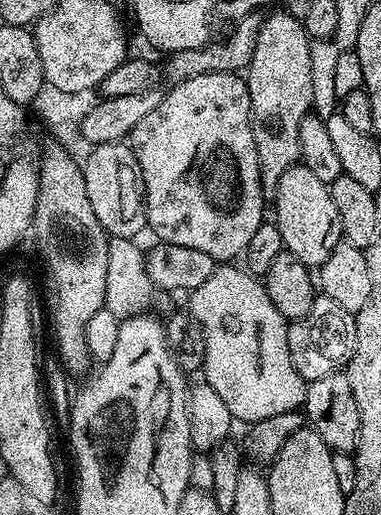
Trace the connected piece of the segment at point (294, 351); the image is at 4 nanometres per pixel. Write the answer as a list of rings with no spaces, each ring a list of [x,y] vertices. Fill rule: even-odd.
[[[323,294],[317,295],[314,303],[308,306],[306,318],[298,318],[289,323],[288,345],[290,362],[294,362],[294,370],[298,370],[305,382],[326,378],[341,371],[352,356],[356,345],[355,315],[347,312],[343,306],[338,306],[334,298]]]

